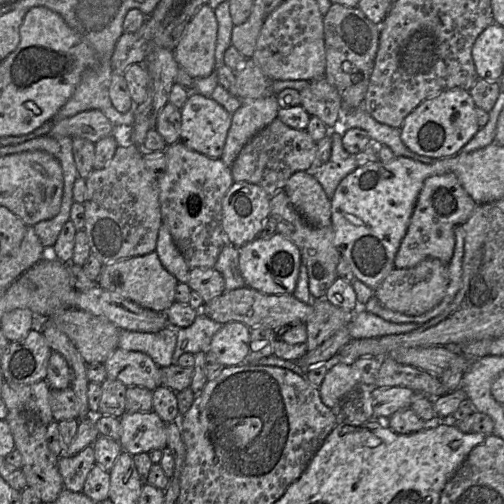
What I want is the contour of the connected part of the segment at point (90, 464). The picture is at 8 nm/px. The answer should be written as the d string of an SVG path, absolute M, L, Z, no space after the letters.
M87 446L74 456L60 456L58 469L64 488L72 492L82 492L86 478L95 465L93 446Z

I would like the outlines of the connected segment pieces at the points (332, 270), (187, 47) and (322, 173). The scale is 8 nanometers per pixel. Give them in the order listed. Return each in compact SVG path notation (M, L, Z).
M284 189L277 191L270 198L270 218L276 224L276 231L290 239L301 253L301 263L305 264L308 273L308 286L315 299L325 298L325 294L338 277L337 264L341 258L339 250L334 245L332 226L313 228L308 225L292 206Z
M203 5L188 23L174 57L179 67L193 79L209 76L215 71L215 48L218 23L214 9Z
M330 131L330 135L332 138L331 156L313 174L329 199L333 197L341 180L358 167L356 154L350 154L343 147L343 135L334 131Z

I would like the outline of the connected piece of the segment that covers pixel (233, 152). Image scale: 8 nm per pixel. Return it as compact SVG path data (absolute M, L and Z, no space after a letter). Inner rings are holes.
M277 95L259 99L240 99L241 107L232 115L221 160L231 167L242 148L278 115Z

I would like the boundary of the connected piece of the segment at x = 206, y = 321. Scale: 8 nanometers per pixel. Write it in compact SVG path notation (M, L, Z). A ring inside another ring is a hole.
M200 309L190 326L176 329L177 343L172 357L173 364L177 364L183 353L210 352L212 337L221 329L222 325L207 317Z

